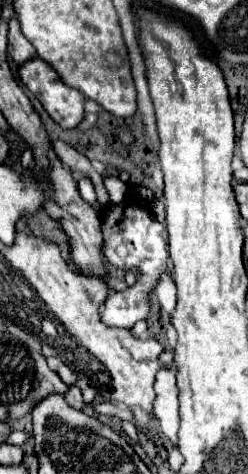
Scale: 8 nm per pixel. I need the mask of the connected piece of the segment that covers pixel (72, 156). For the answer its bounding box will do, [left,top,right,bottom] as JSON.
[54,141,109,207]

